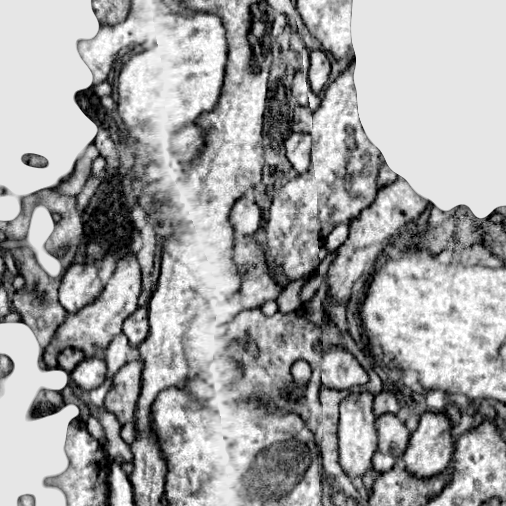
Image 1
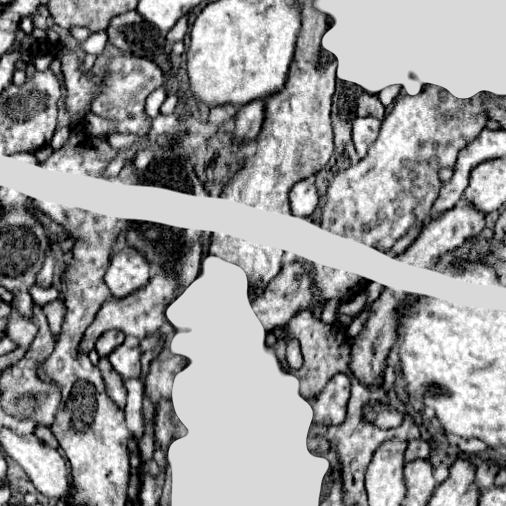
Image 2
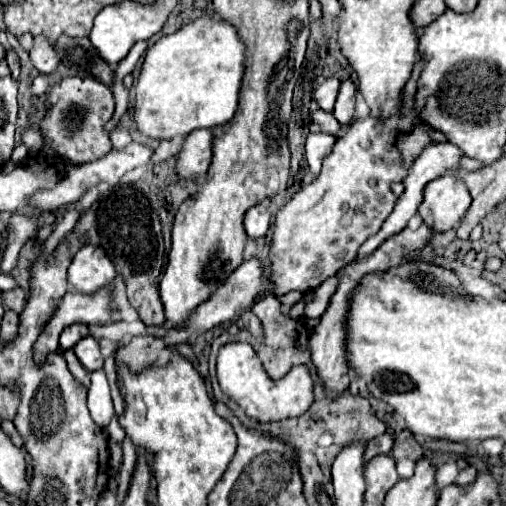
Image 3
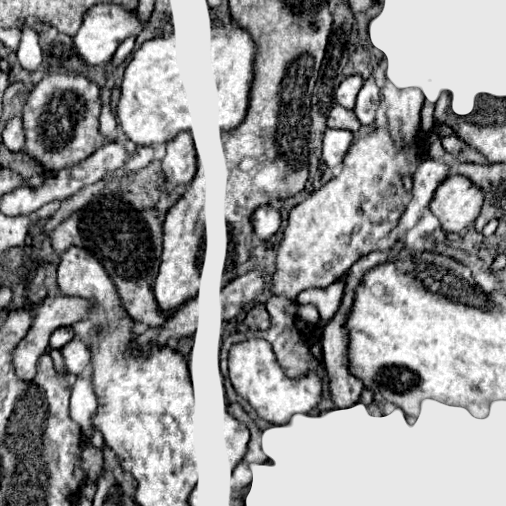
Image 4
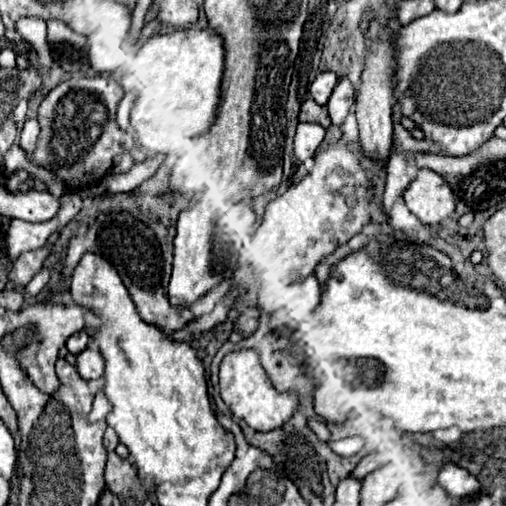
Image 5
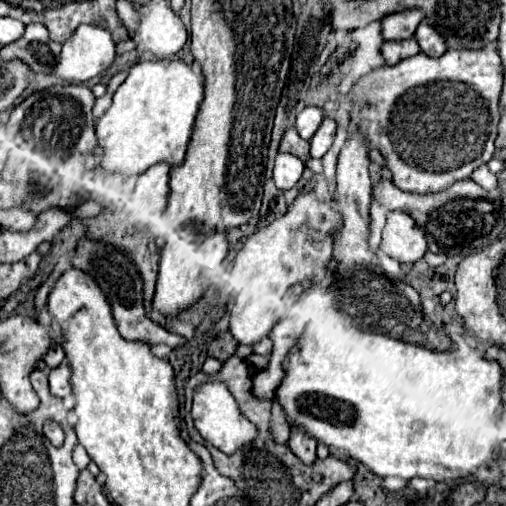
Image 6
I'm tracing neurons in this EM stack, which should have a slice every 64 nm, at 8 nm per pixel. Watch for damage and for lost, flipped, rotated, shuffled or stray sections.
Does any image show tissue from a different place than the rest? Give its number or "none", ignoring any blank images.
none

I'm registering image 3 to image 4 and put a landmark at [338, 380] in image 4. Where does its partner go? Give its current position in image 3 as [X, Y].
[323, 381]

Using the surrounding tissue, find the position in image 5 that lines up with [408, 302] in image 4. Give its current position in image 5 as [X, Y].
[391, 296]

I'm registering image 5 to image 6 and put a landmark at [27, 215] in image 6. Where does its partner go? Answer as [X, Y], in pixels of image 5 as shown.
[40, 203]

